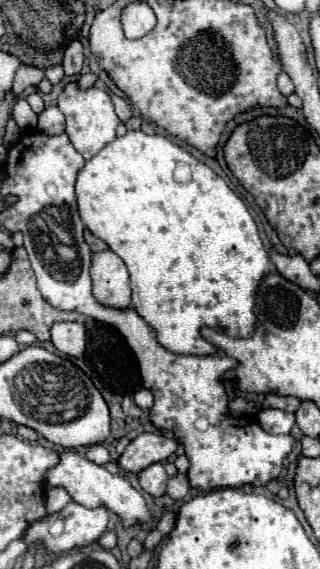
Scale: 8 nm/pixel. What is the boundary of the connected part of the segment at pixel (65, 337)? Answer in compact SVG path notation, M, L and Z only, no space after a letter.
M55 323L51 343L63 355L81 357L85 351L85 327L81 323Z

